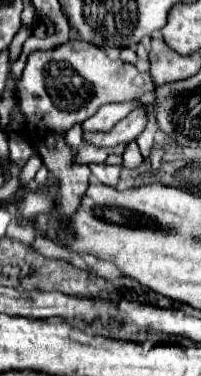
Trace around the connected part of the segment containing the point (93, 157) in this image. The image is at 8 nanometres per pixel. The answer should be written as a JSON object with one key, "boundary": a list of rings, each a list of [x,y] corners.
{"boundary":[[[82,143],[74,155],[76,165],[90,165],[90,163],[104,163],[108,155],[122,155],[126,151],[128,143],[114,145],[114,147],[96,147],[92,143]]]}

